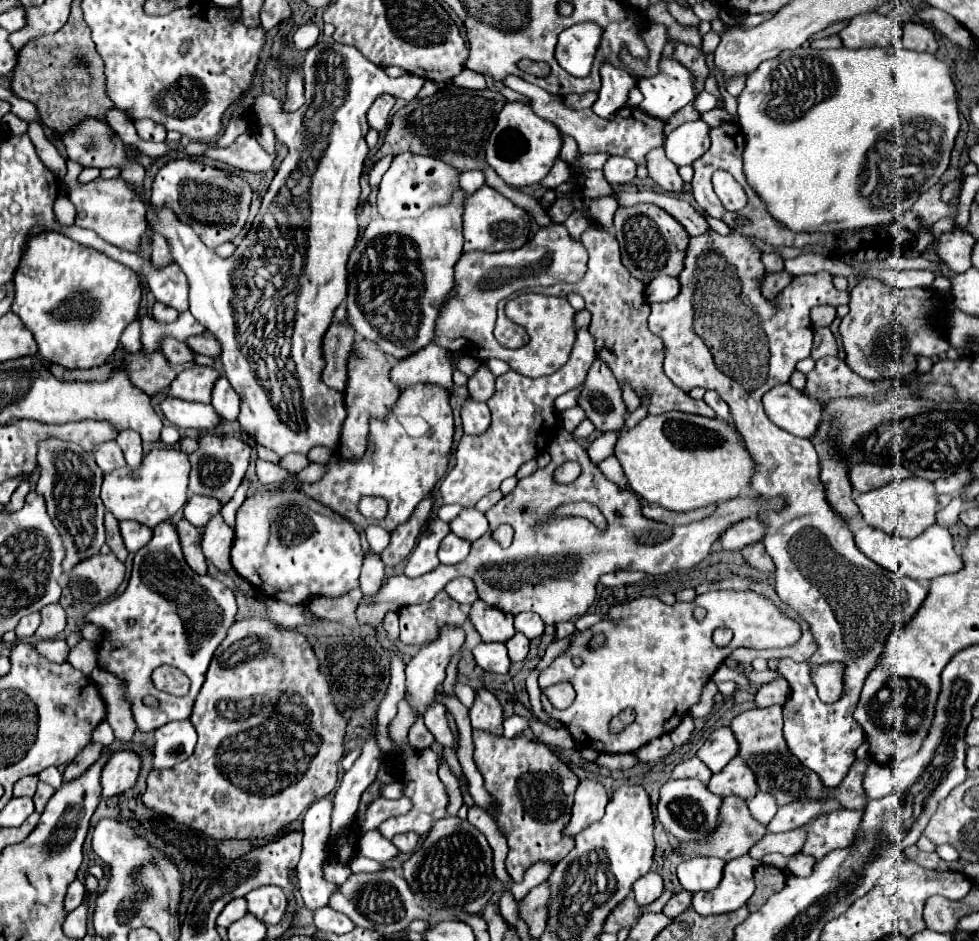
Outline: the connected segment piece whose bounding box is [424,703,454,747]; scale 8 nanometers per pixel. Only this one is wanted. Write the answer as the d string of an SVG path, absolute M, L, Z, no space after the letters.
M436 703L436 707L428 707L426 715L424 715L424 723L430 729L430 733L434 733L434 737L442 743L442 745L450 745L454 747L454 735L448 727L448 719L446 719L446 707L442 703Z

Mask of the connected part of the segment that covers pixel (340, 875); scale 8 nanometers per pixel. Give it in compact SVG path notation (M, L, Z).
M325 860L323 862L324 878L328 882L345 882L351 874L351 869L346 864L330 862Z

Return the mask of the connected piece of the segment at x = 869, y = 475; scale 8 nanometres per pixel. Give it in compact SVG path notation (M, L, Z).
M874 463L852 465L850 475L852 475L852 487L856 487L858 493L878 489L878 487L886 485L888 481L914 477L912 471L908 471L902 465L874 465Z

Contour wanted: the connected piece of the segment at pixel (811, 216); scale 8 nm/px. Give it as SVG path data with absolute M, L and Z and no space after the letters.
M888 45L888 47L874 47L874 49L804 49L798 47L794 51L782 51L778 57L760 63L760 67L748 75L746 87L742 95L738 97L738 123L742 133L746 135L744 145L744 175L748 185L756 191L756 195L766 203L766 211L772 219L776 219L780 225L788 227L790 231L800 233L838 233L838 231L856 231L864 227L876 227L882 223L894 223L904 211L912 209L912 205L920 199L922 193L926 193L930 187L934 187L942 173L950 165L950 151L954 147L956 133L960 129L960 117L958 117L958 99L956 99L956 87L950 77L950 69L946 63L936 59L928 53L912 53L904 47Z

